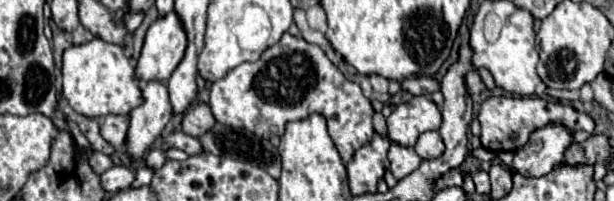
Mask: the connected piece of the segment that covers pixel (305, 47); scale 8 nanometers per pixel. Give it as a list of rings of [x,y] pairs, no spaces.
[[[284,33],[282,39],[266,49],[258,61],[242,63],[228,71],[226,77],[214,81],[210,87],[210,107],[218,123],[250,129],[266,139],[274,135],[280,137],[288,121],[304,119],[314,111],[322,113],[344,163],[350,161],[352,153],[366,145],[374,135],[374,109],[360,85],[348,81],[318,45],[306,43],[302,37],[292,37],[290,33]]]

